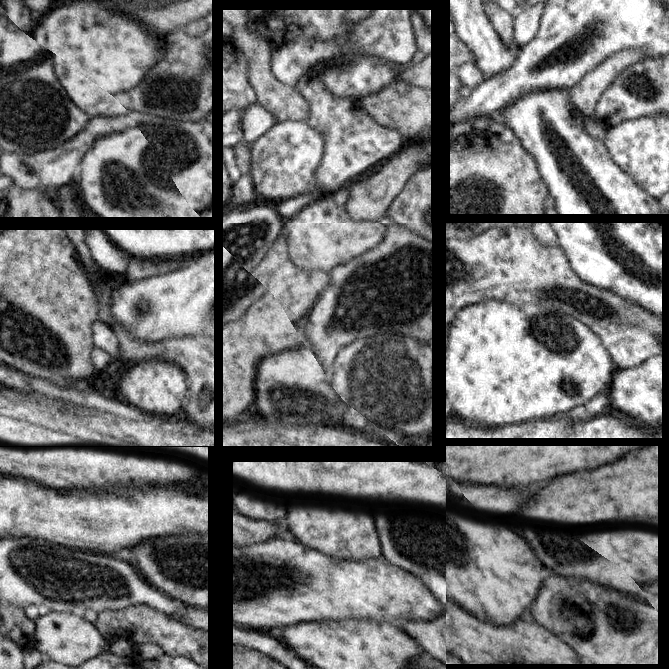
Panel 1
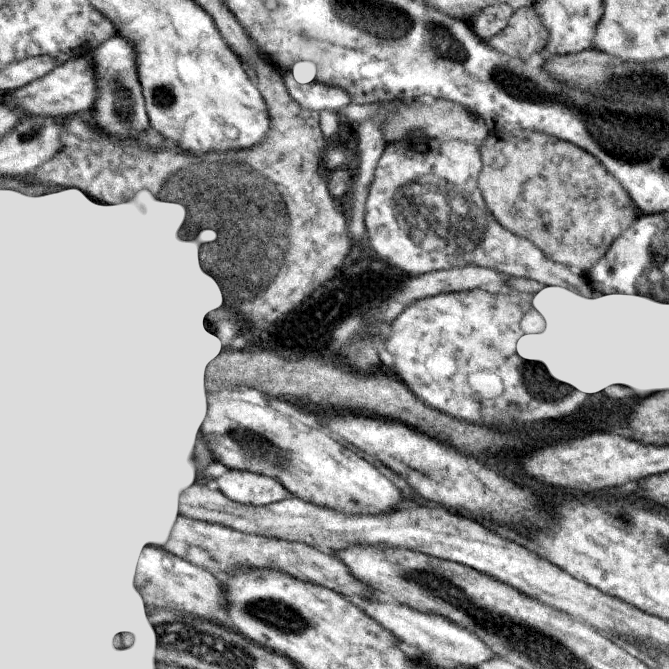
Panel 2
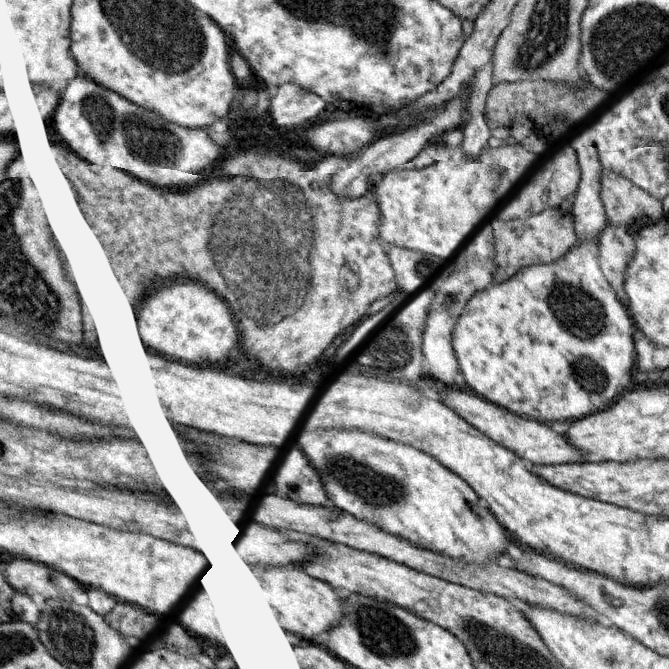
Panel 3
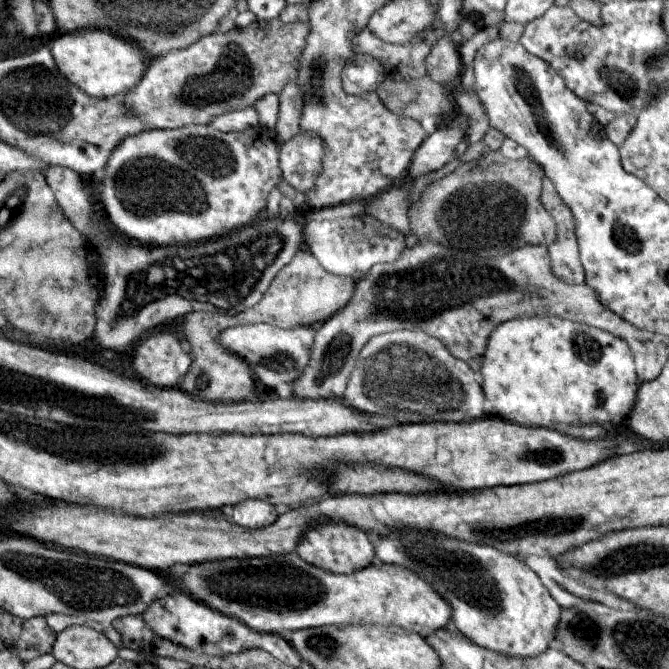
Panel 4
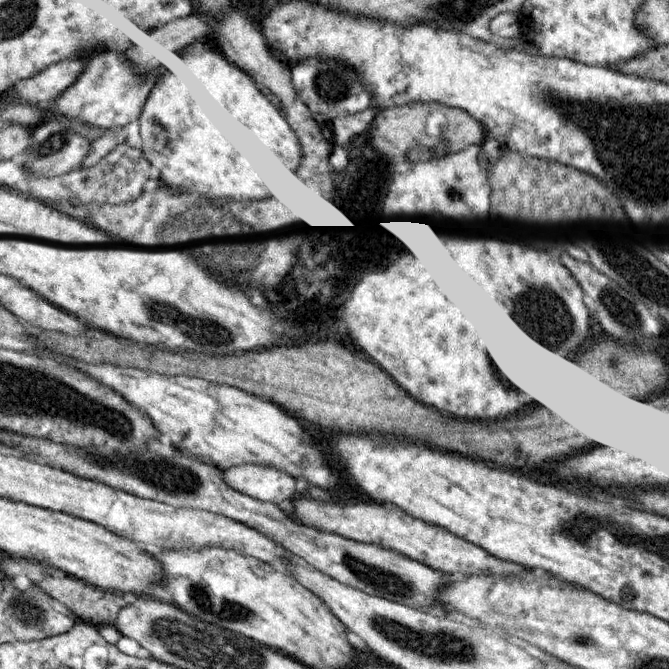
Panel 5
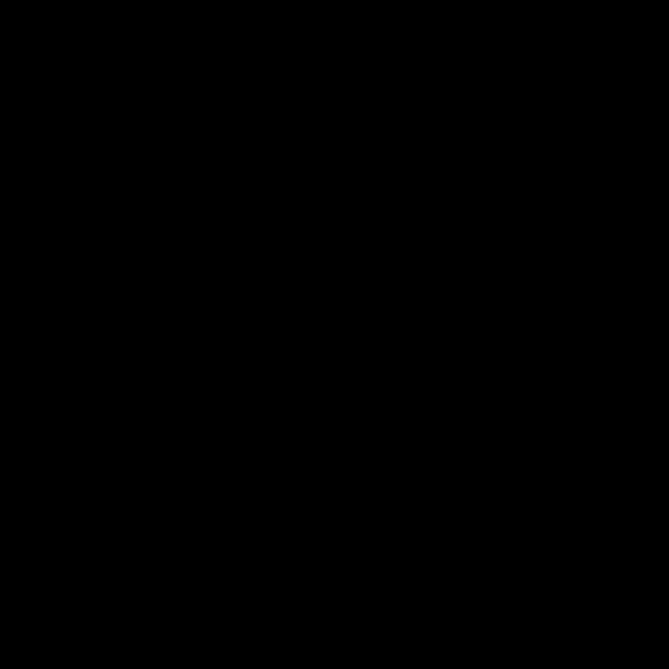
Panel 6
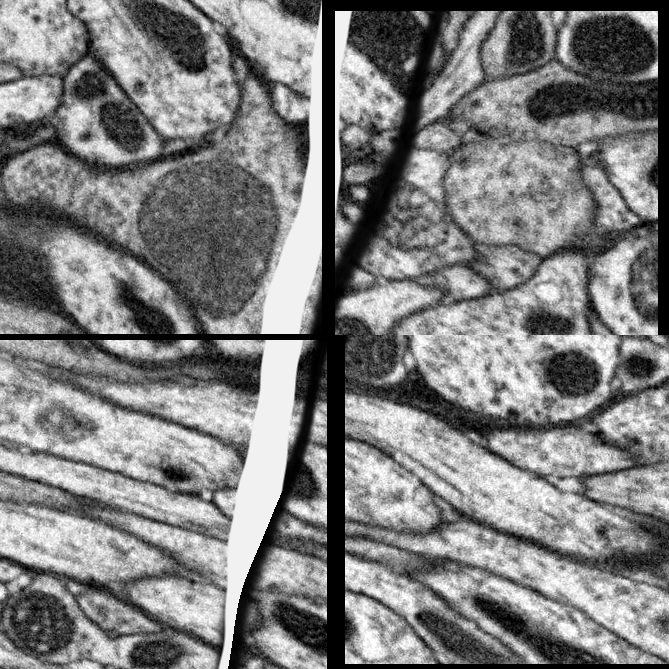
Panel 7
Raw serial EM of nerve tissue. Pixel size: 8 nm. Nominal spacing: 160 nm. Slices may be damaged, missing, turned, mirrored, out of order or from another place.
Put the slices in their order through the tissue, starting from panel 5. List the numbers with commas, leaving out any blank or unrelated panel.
5, 2, 7, 3, 1, 4

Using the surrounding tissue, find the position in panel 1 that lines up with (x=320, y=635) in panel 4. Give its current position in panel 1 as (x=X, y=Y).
(x=342, y=639)

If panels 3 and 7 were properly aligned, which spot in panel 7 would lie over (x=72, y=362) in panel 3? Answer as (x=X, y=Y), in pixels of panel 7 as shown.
(x=64, y=356)

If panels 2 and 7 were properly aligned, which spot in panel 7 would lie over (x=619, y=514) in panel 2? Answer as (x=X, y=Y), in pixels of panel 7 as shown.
(x=633, y=508)

